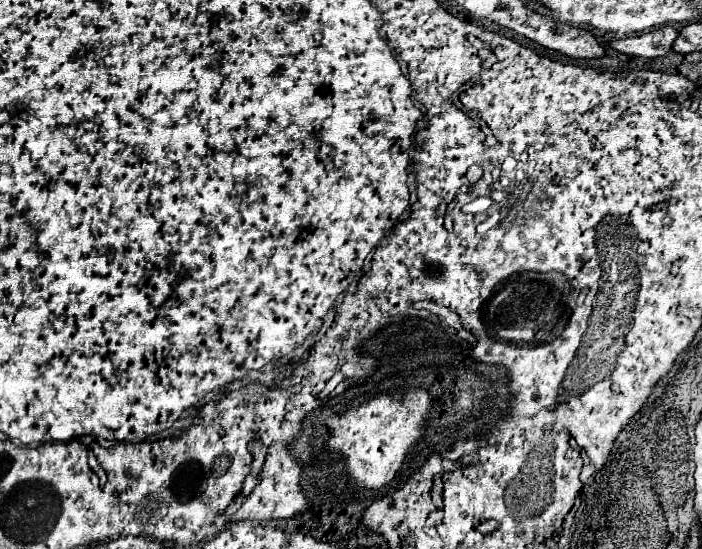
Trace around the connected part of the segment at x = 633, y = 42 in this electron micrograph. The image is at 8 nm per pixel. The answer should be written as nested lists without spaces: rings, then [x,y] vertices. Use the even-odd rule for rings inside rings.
[[[662,26],[646,34],[630,36],[630,38],[614,38],[610,48],[628,56],[642,56],[642,58],[658,58],[672,50],[672,42],[676,40],[678,30],[672,26]]]

